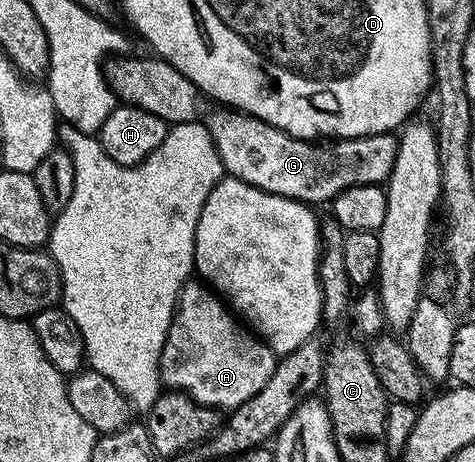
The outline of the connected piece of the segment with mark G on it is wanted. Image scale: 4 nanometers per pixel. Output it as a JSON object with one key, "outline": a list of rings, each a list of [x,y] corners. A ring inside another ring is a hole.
{"outline":[[[216,107],[216,110],[206,118],[206,124],[227,176],[236,177],[242,183],[250,183],[250,187],[258,187],[270,195],[282,195],[295,201],[305,202],[312,207],[317,207],[316,205],[322,204],[323,201],[325,203],[335,201],[338,195],[342,195],[342,191],[350,187],[383,186],[396,162],[398,137],[395,132],[375,133],[369,137],[346,137],[333,140],[331,143],[317,143],[304,141],[262,119],[251,117],[249,113],[233,111],[228,107]]]}

